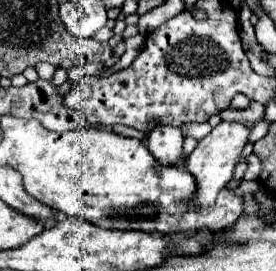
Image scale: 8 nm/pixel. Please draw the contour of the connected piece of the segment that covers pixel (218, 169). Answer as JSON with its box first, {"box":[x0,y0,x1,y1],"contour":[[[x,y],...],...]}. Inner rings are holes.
{"box":[181,121,249,207],"contour":[[[223,121],[205,139],[199,141],[197,149],[187,157],[187,163],[185,163],[187,171],[195,177],[197,189],[189,201],[181,203],[181,207],[211,207],[211,205],[215,205],[219,191],[223,187],[227,187],[227,183],[233,177],[235,165],[239,163],[239,157],[241,157],[245,143],[247,143],[247,137],[249,137],[249,129],[245,125]]]}

